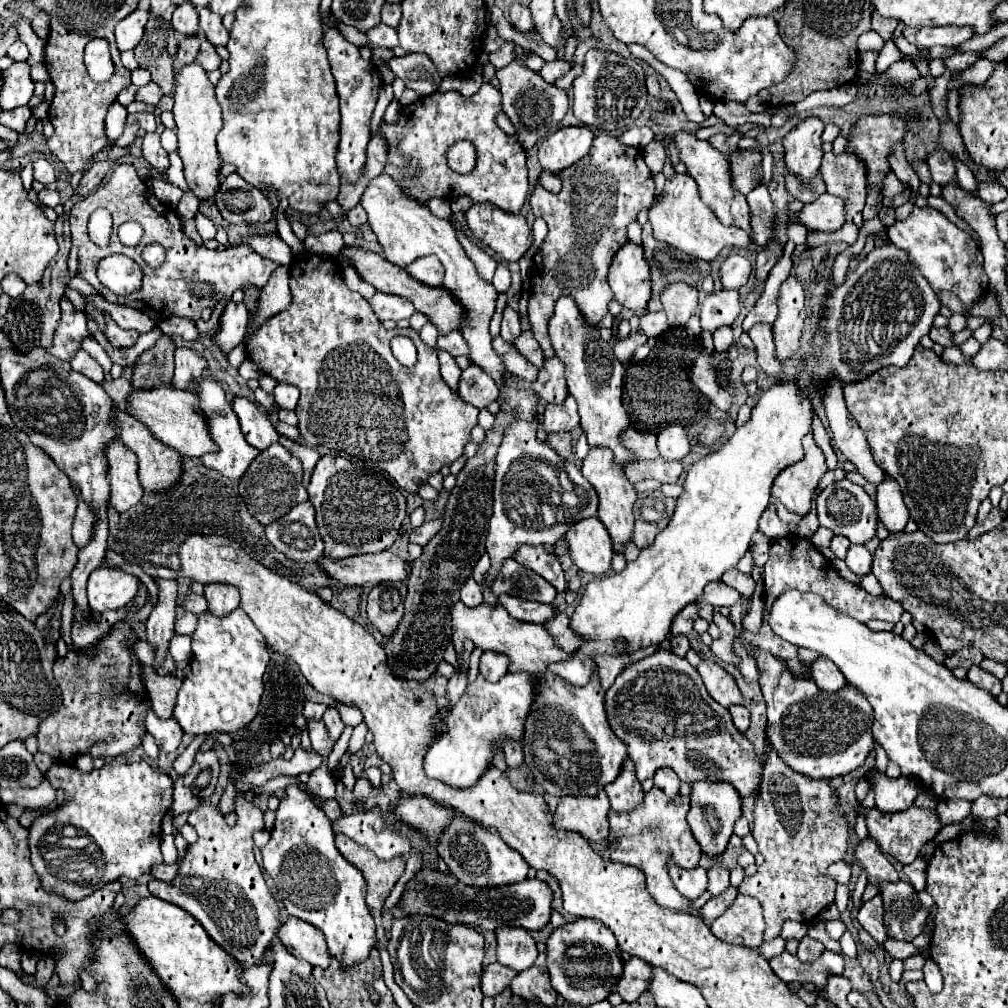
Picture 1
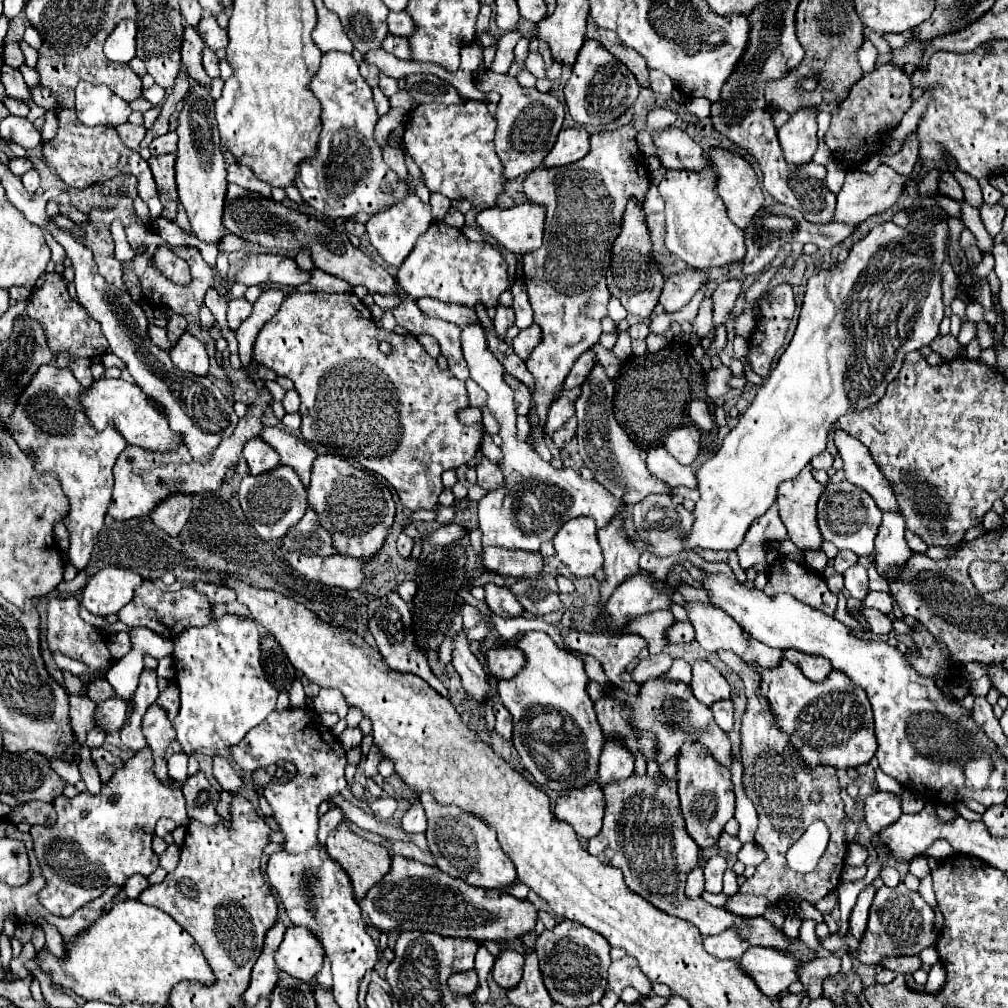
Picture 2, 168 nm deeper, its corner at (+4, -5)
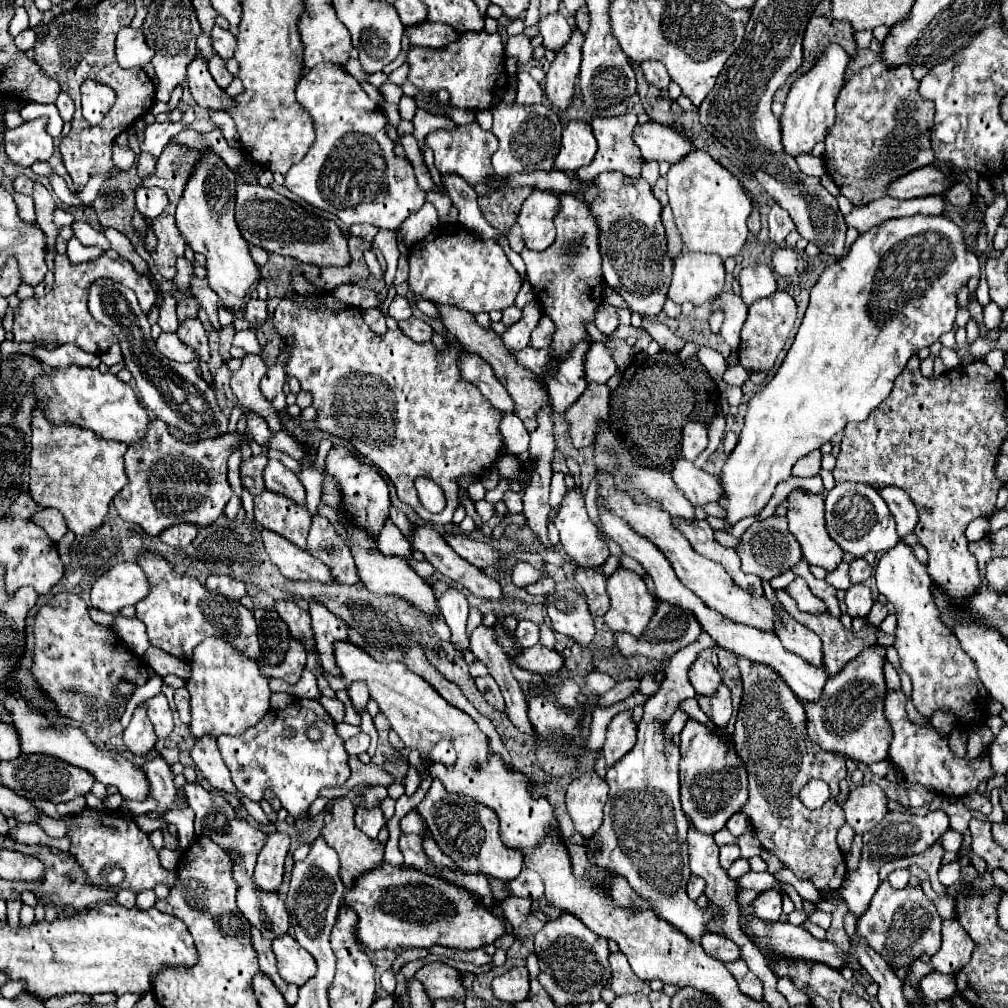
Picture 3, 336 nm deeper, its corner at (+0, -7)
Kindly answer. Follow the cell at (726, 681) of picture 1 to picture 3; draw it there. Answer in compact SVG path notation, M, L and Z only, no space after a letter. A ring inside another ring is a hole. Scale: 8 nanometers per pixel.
M699 657L689 669L689 681L695 687L697 695L713 697L721 685L721 675L709 661Z

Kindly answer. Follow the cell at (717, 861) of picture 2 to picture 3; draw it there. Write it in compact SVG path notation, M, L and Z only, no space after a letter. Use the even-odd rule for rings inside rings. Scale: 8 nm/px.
M725 845L725 847L721 847L719 861L721 861L721 867L723 867L723 869L729 869L729 865L731 865L737 857L739 857L737 847L733 847L733 845Z

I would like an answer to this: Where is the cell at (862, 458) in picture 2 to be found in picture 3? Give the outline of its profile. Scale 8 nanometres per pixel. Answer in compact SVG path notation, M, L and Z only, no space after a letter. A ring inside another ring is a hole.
M891 485L889 487L879 487L877 493L889 505L891 515L897 521L899 537L905 537L909 531L913 531L915 523L917 523L917 511L915 511L913 501L909 499L909 495L905 495L905 491L901 491L899 487L891 487Z

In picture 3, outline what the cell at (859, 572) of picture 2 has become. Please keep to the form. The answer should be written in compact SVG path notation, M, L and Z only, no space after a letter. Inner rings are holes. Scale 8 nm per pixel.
M865 583L851 585L847 589L847 595L845 595L845 605L847 605L847 611L849 611L851 617L865 617L865 615L869 615L871 605L873 605L871 589Z

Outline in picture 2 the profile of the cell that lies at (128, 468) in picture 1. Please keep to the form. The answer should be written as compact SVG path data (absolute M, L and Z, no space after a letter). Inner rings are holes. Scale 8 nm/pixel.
M259 387L257 399L253 405L249 405L247 415L239 419L235 433L221 441L221 445L211 453L207 463L199 463L191 457L189 449L181 445L181 449L175 449L171 453L153 453L149 449L141 449L135 445L127 445L123 453L119 455L115 467L113 467L113 495L109 503L109 515L117 521L133 519L133 517L147 517L159 505L165 501L165 497L171 497L173 493L185 493L185 495L199 495L199 493L211 493L217 491L225 479L225 473L229 471L229 465L237 465L241 459L241 449L245 443L253 437L259 437L263 423L261 417L265 409L273 403L273 397L267 387Z

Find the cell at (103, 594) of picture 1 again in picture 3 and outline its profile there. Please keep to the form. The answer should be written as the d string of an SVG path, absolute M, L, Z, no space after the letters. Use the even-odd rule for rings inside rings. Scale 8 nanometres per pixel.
M121 563L103 573L91 587L91 605L103 613L117 613L147 595L147 579L137 563Z

